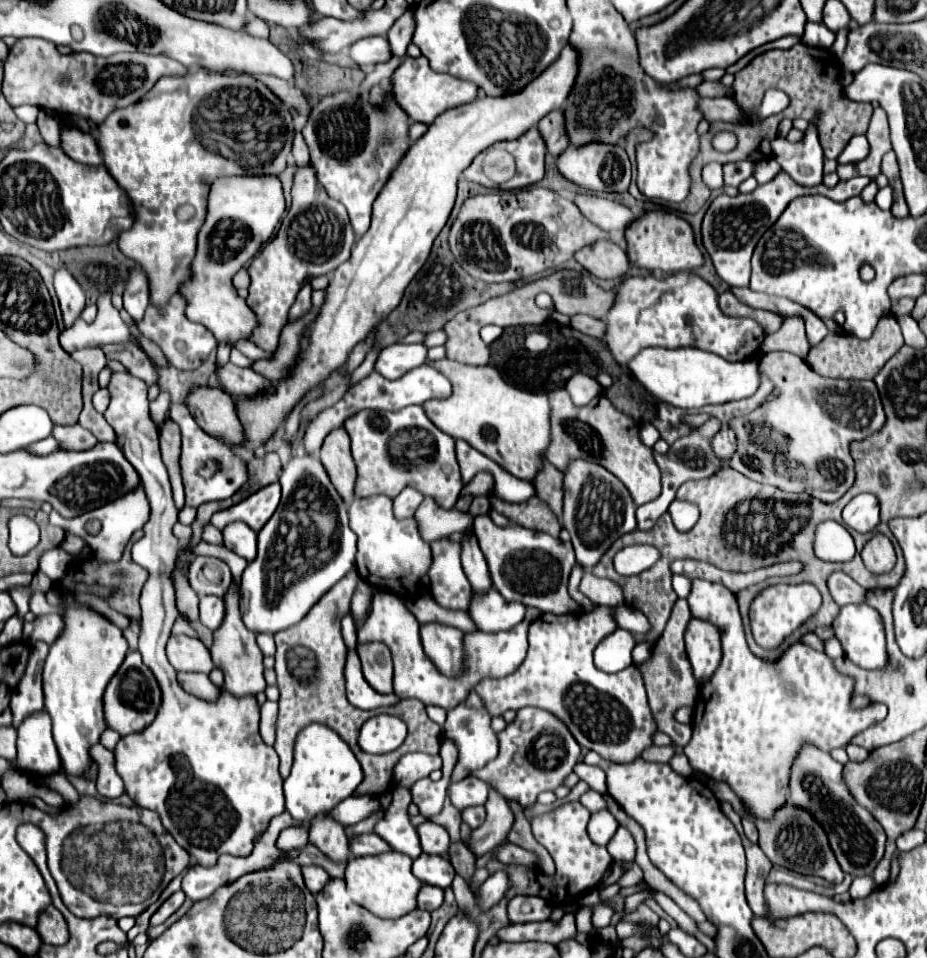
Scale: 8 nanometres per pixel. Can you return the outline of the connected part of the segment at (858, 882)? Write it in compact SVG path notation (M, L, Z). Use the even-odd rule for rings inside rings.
M863 876L863 878L853 878L853 884L849 888L849 894L851 898L865 898L873 892L875 888L875 882L871 876Z

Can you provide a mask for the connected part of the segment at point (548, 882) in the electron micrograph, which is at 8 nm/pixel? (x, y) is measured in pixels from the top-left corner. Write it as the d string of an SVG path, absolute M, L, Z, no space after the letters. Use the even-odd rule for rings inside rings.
M579 802L573 804L563 804L557 810L535 818L531 822L533 828L533 836L537 838L539 844L543 844L547 848L547 852L551 854L551 858L555 858L555 866L557 866L557 874L553 878L545 876L539 870L529 870L529 868L521 868L521 866L503 866L499 862L489 862L487 868L489 872L495 870L505 870L511 878L513 888L509 890L507 898L513 898L517 894L527 894L527 896L541 896L543 900L551 902L553 906L559 904L573 904L579 900L579 896L589 890L591 886L599 886L603 872L611 866L611 856L607 852L607 848L601 848L597 844L593 844L593 840L587 834L587 824L589 824L589 810L585 806L581 806Z

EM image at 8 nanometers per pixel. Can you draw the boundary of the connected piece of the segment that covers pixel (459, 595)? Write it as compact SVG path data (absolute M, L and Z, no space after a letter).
M449 536L439 538L431 542L433 548L433 568L429 570L429 580L431 580L431 594L435 602L439 602L445 608L453 610L467 610L471 604L471 588L469 580L461 568L461 542L453 542Z

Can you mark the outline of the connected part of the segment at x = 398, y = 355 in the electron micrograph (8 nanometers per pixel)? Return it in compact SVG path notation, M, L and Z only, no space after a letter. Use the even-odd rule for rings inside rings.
M393 344L381 350L375 372L381 376L395 380L401 378L405 372L423 366L427 362L427 346L423 344Z

